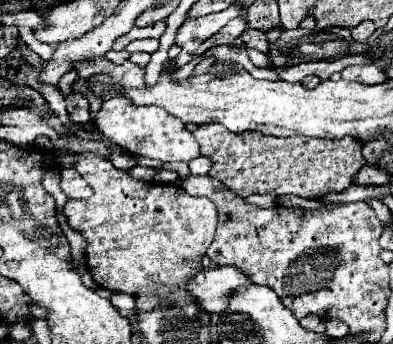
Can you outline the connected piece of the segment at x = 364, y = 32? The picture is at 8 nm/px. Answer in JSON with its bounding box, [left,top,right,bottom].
[351,22,375,42]

